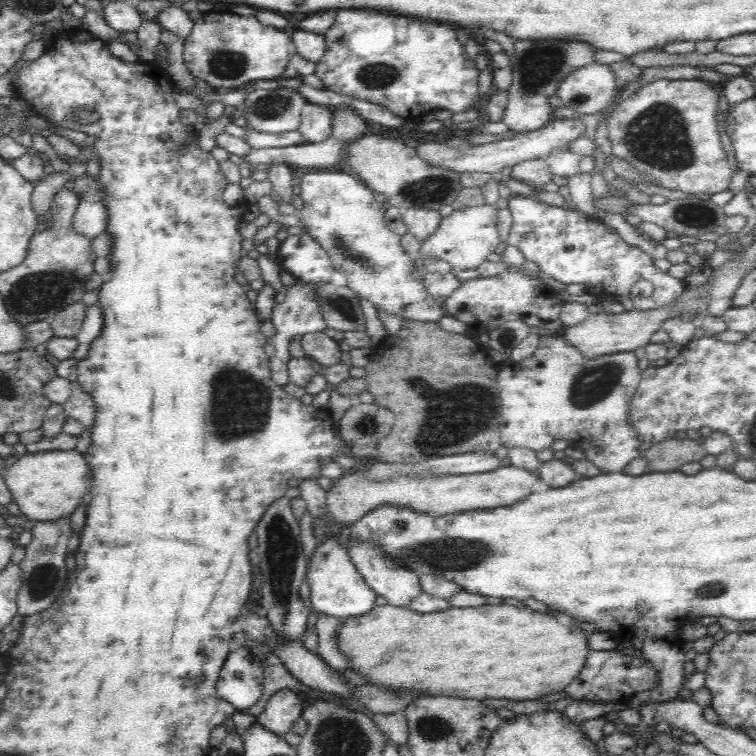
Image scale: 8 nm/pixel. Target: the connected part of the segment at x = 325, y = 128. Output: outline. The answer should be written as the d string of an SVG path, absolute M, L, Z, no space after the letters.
M308 102L301 112L299 132L303 144L320 144L332 136L332 110L330 107Z

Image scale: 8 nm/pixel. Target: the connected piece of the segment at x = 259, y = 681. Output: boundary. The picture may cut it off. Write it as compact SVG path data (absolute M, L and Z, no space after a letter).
M246 646L233 647L219 672L217 693L236 711L254 706L263 692L264 670L254 663L251 654Z

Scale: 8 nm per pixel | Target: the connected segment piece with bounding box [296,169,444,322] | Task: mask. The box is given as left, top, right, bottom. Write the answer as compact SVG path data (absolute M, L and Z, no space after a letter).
M303 170L299 180L300 198L303 200L302 211L296 212L307 226L310 235L328 254L334 272L346 276L346 286L356 293L358 298L370 300L377 310L401 316L403 322L437 322L443 316L442 300L427 295L423 281L413 274L414 256L406 253L400 246L401 236L394 234L387 227L385 218L388 205L376 196L361 180L354 176L335 170Z

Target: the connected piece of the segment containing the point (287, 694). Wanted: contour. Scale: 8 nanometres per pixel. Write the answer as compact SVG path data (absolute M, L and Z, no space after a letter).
M284 688L272 694L256 722L266 730L282 736L292 730L293 724L302 716L303 710L302 701L296 692Z

